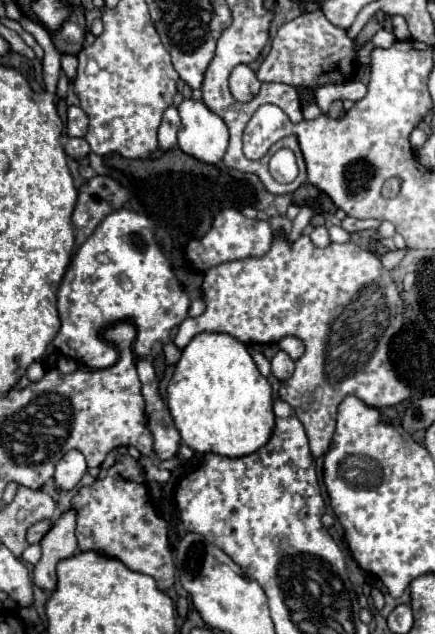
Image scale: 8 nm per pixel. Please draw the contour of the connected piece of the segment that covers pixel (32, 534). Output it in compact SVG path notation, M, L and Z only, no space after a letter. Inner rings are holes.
M40 521L40 523L34 523L28 531L26 531L26 539L28 543L40 543L40 539L44 537L44 533L50 529L52 521Z

